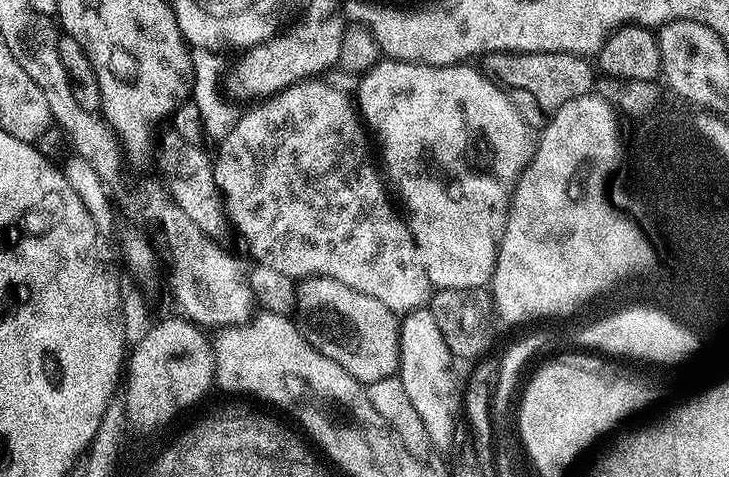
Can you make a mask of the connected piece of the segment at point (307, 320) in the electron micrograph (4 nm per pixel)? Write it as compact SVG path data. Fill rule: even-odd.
M310 276L296 287L294 323L306 342L336 362L355 380L365 386L382 378L397 375L400 366L400 320L378 298L350 290L334 278Z

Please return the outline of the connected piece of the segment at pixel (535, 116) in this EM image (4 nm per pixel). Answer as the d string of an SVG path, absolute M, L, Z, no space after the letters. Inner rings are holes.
M489 52L482 60L482 71L488 79L503 88L508 97L516 104L516 108L533 125L540 121L541 111L551 111L552 108L559 108L565 105L568 97L578 98L580 94L586 94L592 90L594 73L587 59L583 56L575 56L569 52Z

